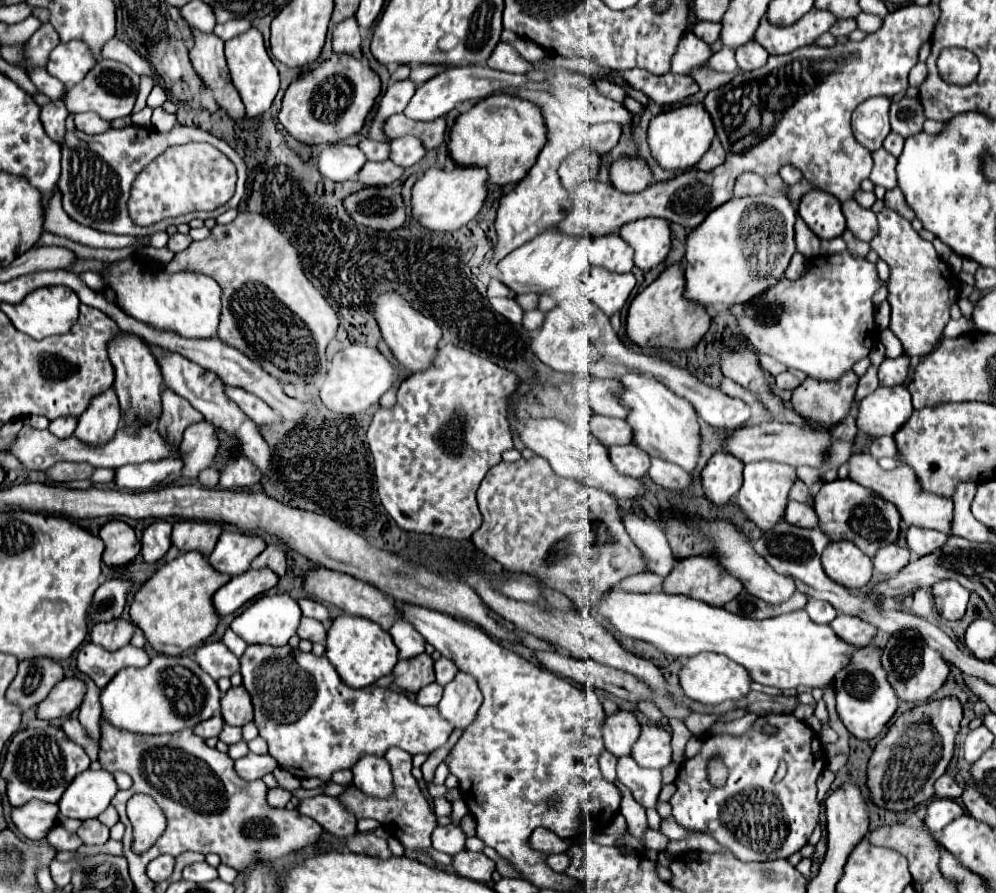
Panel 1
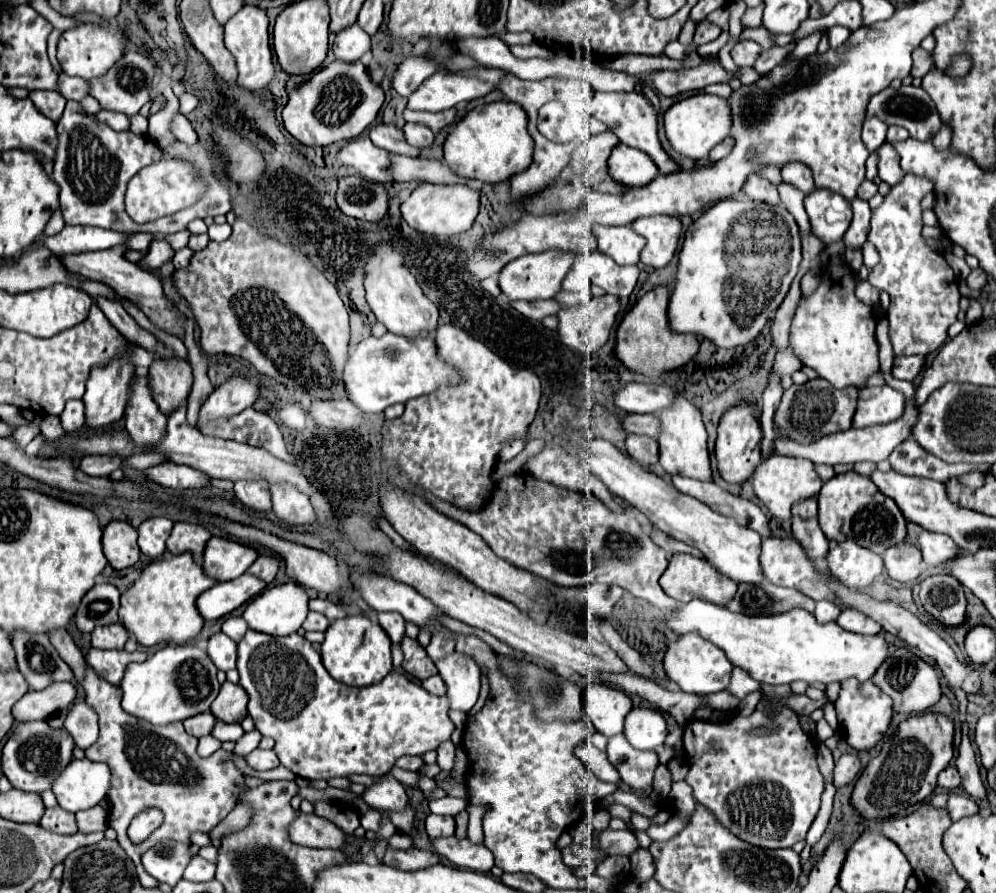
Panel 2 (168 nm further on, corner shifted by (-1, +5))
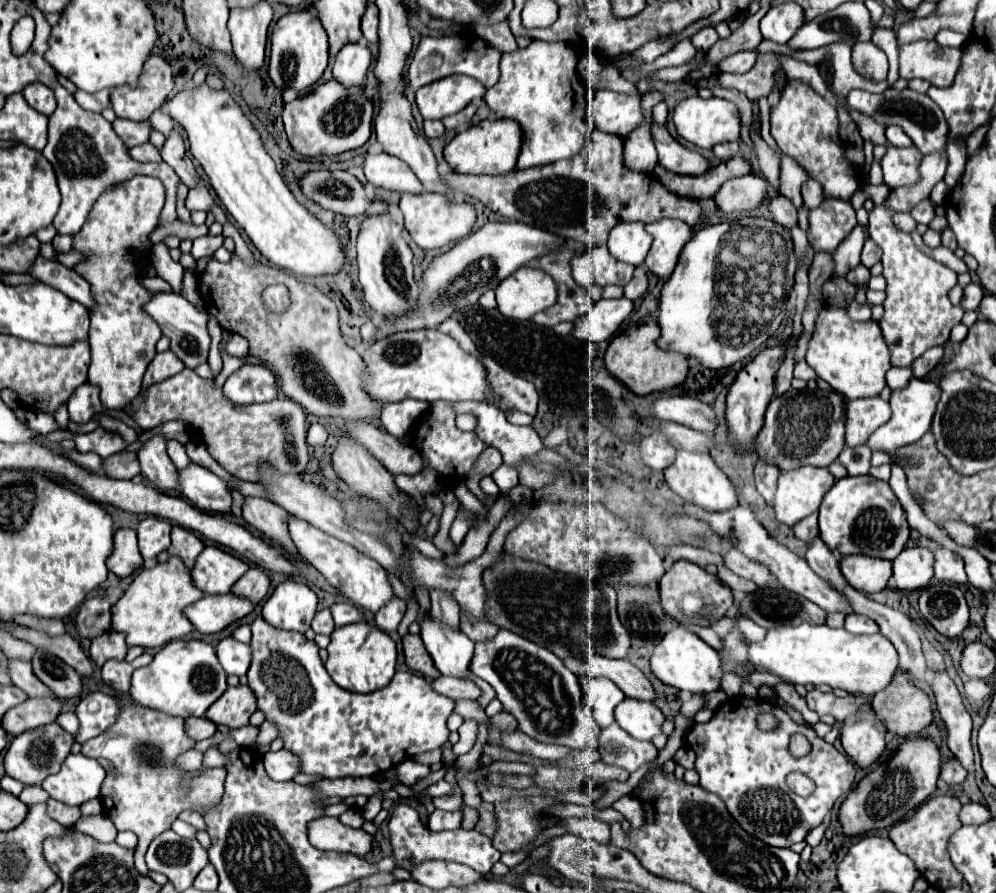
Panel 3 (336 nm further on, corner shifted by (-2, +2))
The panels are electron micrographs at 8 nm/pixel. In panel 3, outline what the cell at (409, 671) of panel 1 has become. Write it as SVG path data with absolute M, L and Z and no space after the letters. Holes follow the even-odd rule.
M406 634L402 638L404 642L404 658L406 658L406 666L418 674L422 674L428 680L434 680L436 676L440 676L440 672L436 670L432 658L428 656L424 642L418 634Z

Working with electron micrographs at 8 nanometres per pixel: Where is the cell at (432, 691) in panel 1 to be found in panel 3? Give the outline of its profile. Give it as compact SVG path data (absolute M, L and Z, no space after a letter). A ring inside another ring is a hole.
M440 676L436 680L430 682L432 690L442 694L442 696L448 696L452 700L462 700L462 698L468 698L468 700L478 700L478 696L482 694L480 688L470 682L470 680L456 680L456 678L448 678L448 676Z

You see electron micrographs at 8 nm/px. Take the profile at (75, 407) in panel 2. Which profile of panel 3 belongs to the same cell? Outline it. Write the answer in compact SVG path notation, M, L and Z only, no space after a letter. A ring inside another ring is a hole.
M82 384L68 400L68 414L70 420L76 424L86 424L96 412L100 412L100 400L98 400L98 388L92 384Z

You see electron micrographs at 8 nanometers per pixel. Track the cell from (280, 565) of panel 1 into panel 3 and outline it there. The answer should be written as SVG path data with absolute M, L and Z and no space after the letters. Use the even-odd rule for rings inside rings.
M258 566L250 568L238 582L236 588L232 588L232 592L236 592L238 596L246 596L250 598L254 604L258 604L270 590L270 578L266 576L266 572Z

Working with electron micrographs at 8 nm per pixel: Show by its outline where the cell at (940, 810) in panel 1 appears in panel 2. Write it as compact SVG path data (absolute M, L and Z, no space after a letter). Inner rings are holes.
M951 793L949 797L949 803L947 803L947 811L951 815L953 821L959 821L963 817L969 817L969 815L975 815L979 811L975 799L967 797L967 795L957 795L957 793Z

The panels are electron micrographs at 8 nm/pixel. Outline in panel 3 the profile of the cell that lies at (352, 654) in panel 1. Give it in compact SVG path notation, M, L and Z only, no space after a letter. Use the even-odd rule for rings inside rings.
M356 622L334 628L334 632L330 634L326 670L340 688L368 694L372 690L388 686L396 672L394 668L396 668L396 644L386 632L380 632L378 628L366 622Z

